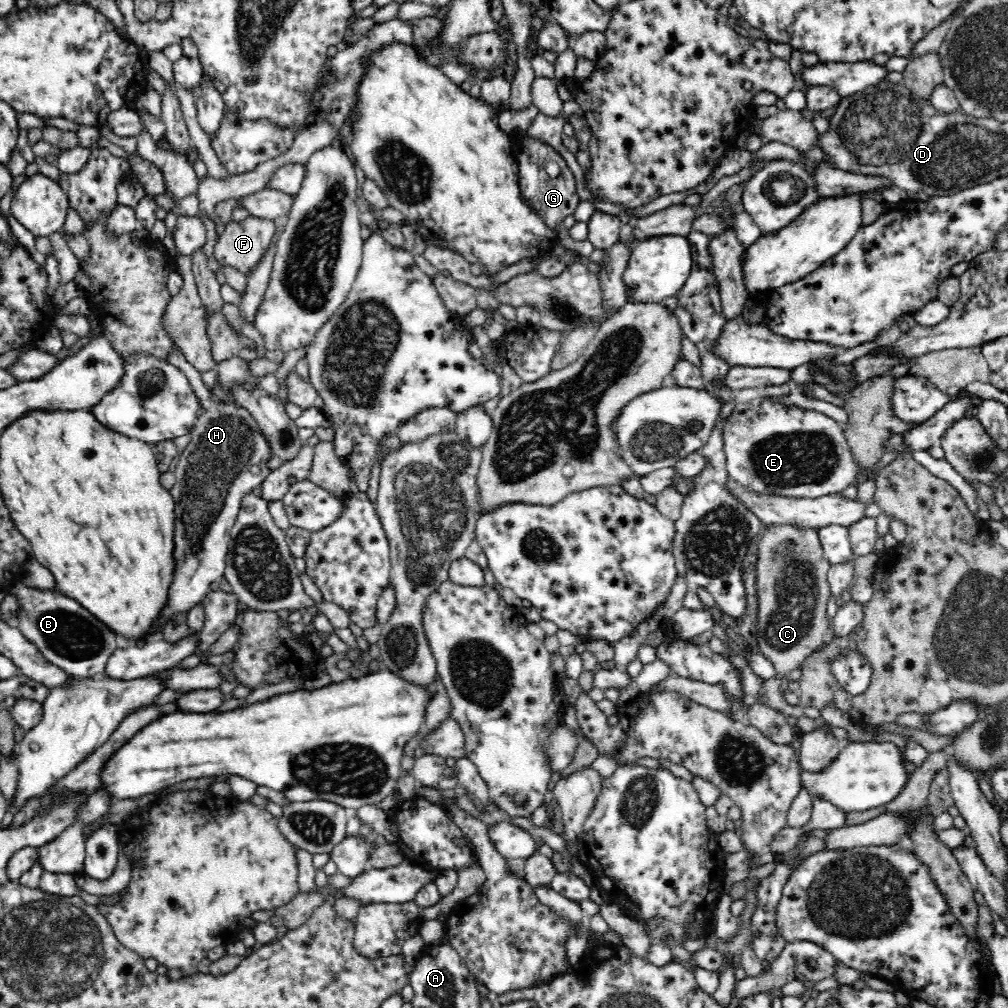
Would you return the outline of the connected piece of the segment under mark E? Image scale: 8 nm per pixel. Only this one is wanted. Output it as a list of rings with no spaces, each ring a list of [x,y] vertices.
[[[745,399],[734,406],[732,414],[721,429],[729,479],[756,495],[784,496],[796,499],[816,499],[842,493],[849,486],[858,486],[867,480],[868,469],[862,469],[852,457],[852,449],[844,436],[844,428],[826,414],[795,405],[786,406],[770,399]]]

